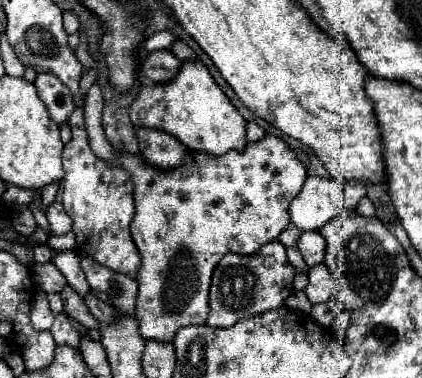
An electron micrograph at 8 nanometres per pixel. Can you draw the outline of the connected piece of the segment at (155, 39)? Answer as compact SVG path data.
M155 32L151 38L145 40L145 48L147 48L149 52L159 50L159 48L171 48L173 40L175 40L175 36L173 36L171 32Z

